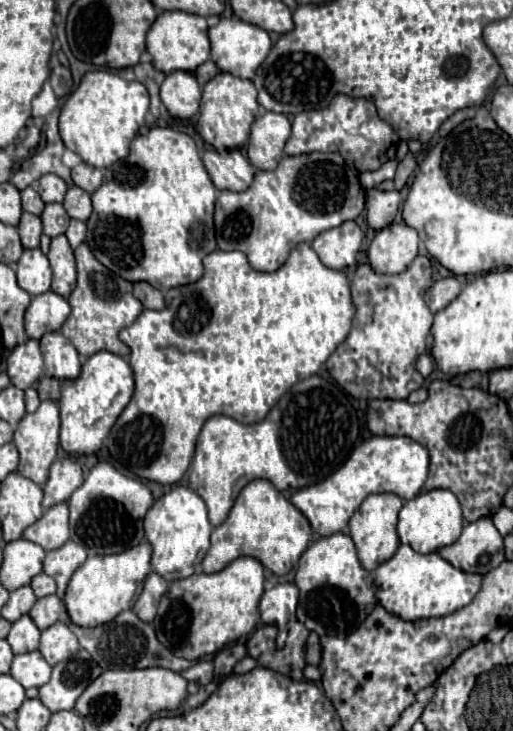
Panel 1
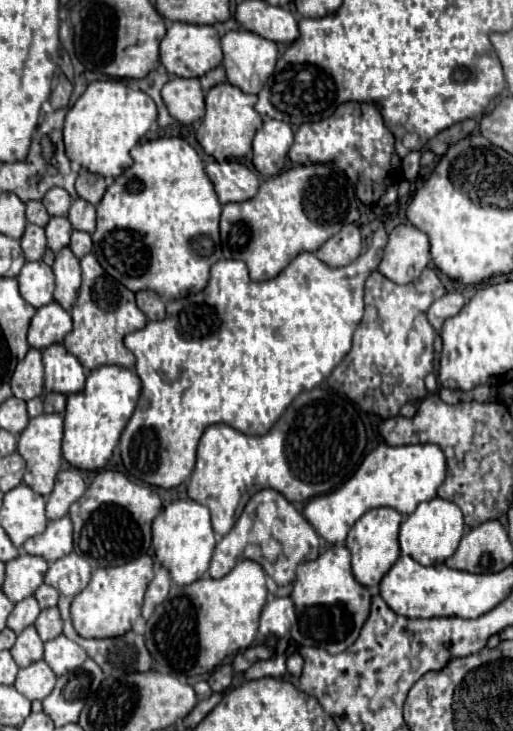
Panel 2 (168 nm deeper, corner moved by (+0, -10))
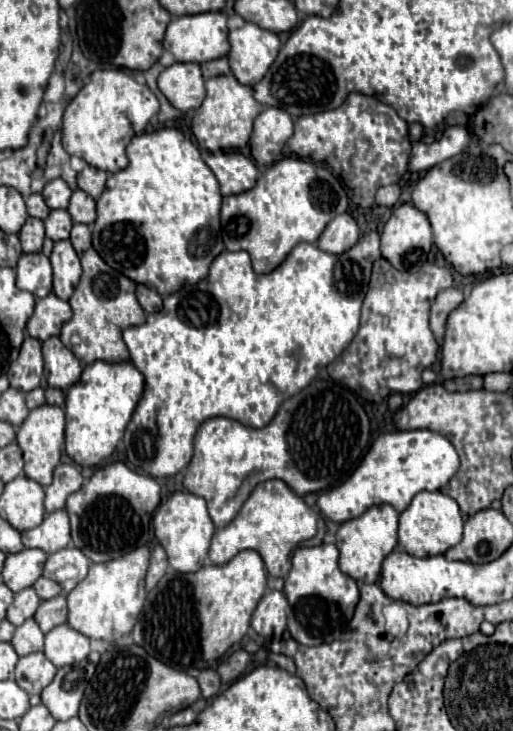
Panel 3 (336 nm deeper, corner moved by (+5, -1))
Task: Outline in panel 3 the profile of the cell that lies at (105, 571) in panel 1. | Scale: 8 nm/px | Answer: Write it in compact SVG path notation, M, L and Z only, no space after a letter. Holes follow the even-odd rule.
M140 546L138 550L124 554L122 558L92 564L88 570L88 576L82 582L78 582L76 588L70 590L70 594L66 596L68 624L74 630L94 640L116 642L124 634L128 634L134 628L136 618L146 600L144 578L148 570L148 560L150 560L148 546Z

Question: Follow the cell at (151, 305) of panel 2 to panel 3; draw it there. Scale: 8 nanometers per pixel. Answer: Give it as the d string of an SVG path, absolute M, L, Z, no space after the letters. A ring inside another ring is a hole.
M138 284L138 288L136 288L136 298L138 298L140 306L144 308L144 312L148 312L148 314L162 310L162 296L160 296L156 290L148 288L148 286Z

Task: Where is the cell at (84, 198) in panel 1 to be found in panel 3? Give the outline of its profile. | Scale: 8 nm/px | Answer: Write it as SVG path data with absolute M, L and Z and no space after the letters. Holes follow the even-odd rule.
M74 190L72 198L70 198L68 212L70 212L74 222L92 224L96 220L96 202L84 190Z

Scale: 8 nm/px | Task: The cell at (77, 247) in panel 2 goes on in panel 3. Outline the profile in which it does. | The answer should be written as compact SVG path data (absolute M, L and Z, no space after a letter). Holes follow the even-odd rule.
M74 224L70 242L72 242L74 250L78 252L78 256L84 254L84 252L92 246L92 232L90 232L90 226L86 226L86 224Z

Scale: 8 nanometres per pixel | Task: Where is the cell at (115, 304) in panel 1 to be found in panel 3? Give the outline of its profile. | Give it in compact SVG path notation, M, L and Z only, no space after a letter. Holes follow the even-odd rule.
M94 248L86 250L82 256L82 278L76 286L72 298L68 300L72 306L72 320L64 324L60 340L66 348L74 352L74 356L82 364L92 364L96 360L104 362L128 362L130 354L122 340L122 330L142 324L146 320L146 312L136 300L136 284L124 274L110 268Z

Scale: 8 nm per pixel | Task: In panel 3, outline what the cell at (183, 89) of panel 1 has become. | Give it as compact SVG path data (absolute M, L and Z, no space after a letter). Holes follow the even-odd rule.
M176 62L158 76L158 88L178 110L192 110L206 98L200 64Z

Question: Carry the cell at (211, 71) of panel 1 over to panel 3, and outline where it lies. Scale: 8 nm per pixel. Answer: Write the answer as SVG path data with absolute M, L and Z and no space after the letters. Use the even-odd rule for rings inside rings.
M218 58L218 60L210 60L202 64L202 74L204 78L214 78L214 76L222 76L222 74L230 74L230 66L228 66L228 58Z

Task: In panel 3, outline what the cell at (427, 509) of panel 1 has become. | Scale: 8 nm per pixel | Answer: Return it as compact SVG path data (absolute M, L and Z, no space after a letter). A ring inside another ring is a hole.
M418 492L410 506L400 514L398 550L408 552L410 556L416 558L444 554L462 540L462 526L464 526L462 512L450 496L442 492Z

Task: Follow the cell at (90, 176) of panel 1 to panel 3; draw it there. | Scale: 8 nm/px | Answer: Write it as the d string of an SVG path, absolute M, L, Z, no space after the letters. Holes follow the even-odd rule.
M86 166L78 174L78 188L84 190L86 194L90 194L94 200L100 198L100 194L104 192L104 186L106 186L106 172L102 172L94 166Z

